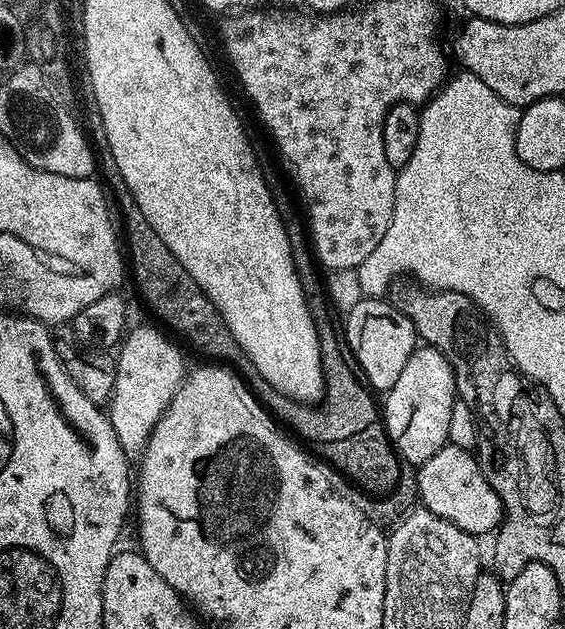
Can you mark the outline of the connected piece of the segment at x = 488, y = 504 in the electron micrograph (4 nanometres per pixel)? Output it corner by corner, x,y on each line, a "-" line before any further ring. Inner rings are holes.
450,443
443,445
433,459
425,459
425,463
418,466
415,485
419,489
418,500
422,508
441,519
449,519
453,527
461,527
466,533
490,534
498,530
503,520
503,500
493,487
489,487
489,479
485,479
481,471
478,456
470,449

